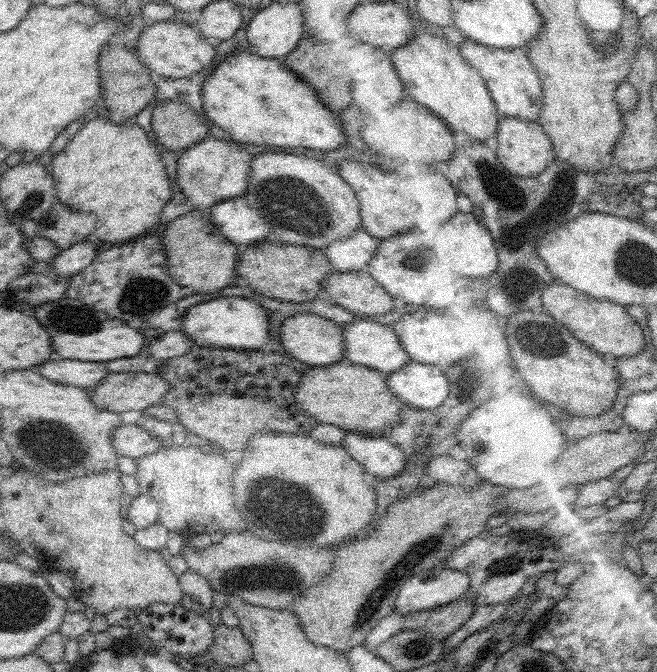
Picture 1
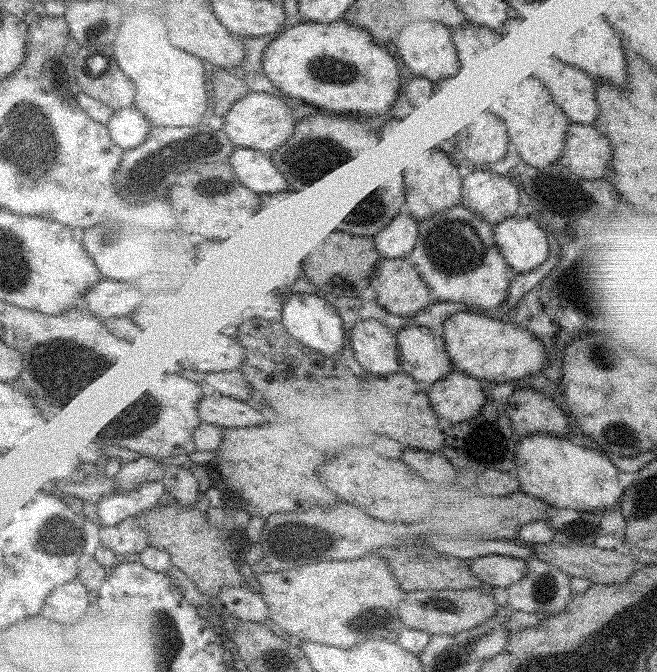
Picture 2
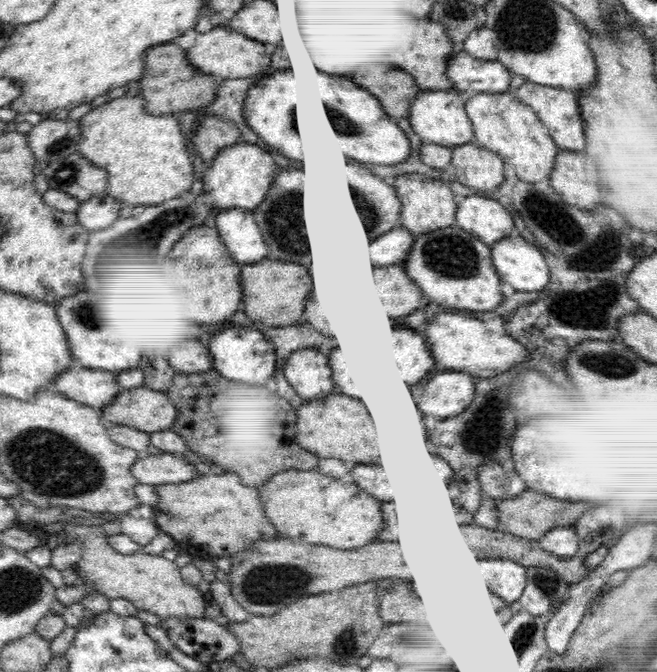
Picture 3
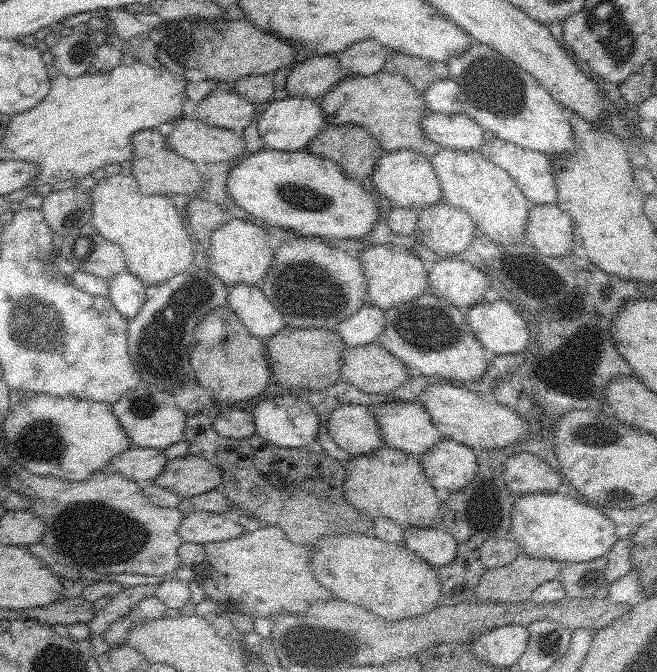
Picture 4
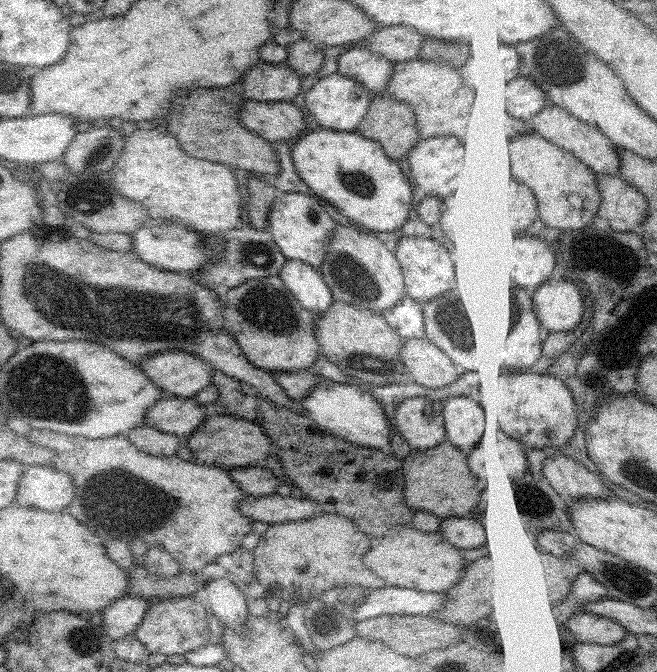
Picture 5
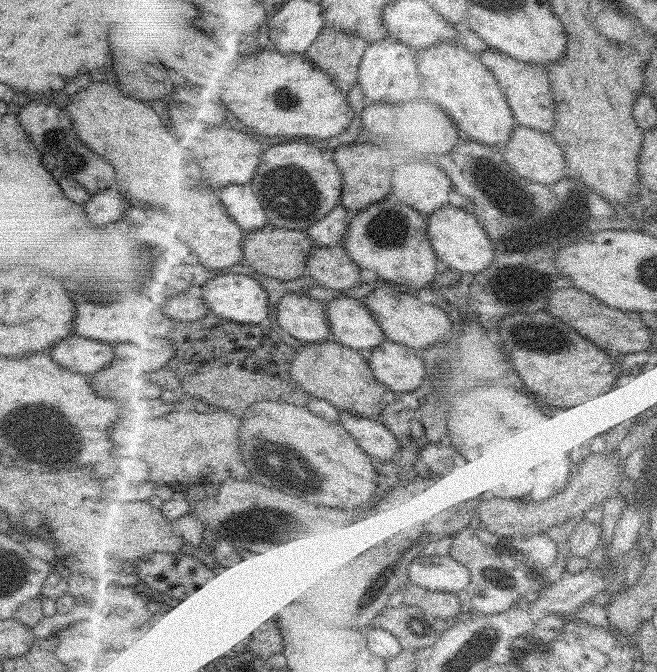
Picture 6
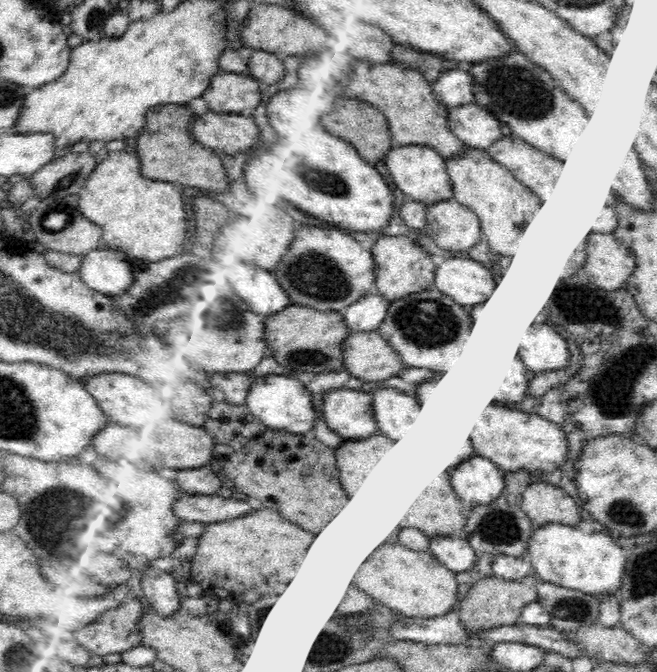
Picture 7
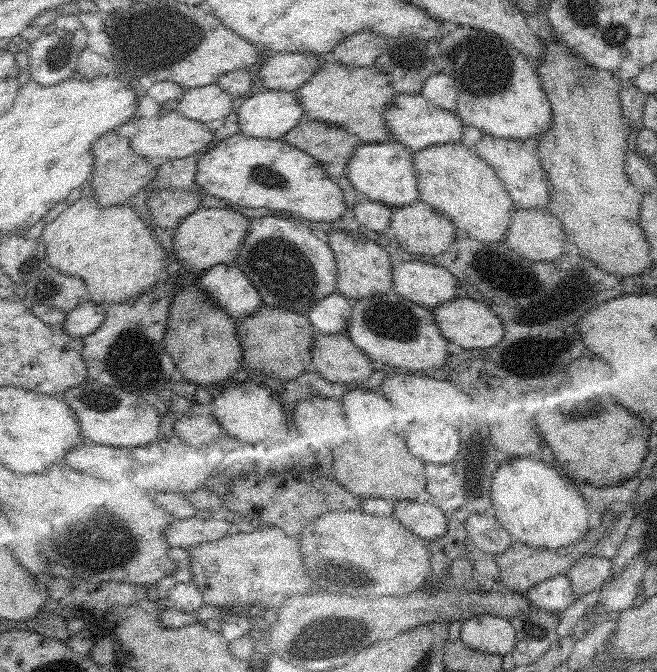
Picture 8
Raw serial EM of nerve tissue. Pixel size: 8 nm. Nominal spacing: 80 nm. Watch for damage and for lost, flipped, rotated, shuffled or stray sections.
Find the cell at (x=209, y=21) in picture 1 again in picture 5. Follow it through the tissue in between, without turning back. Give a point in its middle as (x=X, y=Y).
(x=269, y=82)

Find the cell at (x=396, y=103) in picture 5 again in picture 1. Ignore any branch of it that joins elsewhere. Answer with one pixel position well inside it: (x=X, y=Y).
(x=329, y=70)

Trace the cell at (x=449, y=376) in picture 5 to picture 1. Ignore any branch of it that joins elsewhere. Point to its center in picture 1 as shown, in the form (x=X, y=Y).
(x=356, y=291)

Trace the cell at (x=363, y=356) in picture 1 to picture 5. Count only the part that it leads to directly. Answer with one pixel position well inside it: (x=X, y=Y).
(x=465, y=422)

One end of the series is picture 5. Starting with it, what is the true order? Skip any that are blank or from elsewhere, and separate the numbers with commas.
5, 7, 2, 4, 3, 8, 6, 1

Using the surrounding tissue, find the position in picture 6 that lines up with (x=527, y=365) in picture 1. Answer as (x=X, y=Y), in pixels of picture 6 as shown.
(x=515, y=358)

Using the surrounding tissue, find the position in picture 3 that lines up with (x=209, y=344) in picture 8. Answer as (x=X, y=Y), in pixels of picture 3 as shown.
(x=205, y=279)

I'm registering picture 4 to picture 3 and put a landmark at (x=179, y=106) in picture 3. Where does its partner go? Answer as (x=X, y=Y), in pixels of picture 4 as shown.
(x=161, y=186)

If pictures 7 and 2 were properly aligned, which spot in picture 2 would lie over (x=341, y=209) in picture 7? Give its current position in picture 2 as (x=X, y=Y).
(x=354, y=97)

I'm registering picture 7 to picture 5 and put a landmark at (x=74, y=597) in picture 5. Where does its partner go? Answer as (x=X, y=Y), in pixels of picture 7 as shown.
(x=20, y=616)

